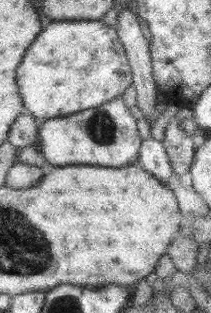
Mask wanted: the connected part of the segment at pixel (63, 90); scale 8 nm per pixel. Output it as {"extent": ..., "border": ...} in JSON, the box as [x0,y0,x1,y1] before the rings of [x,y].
{"extent":[17,21,132,120],"border":[[[53,21],[35,38],[27,48],[23,62],[17,68],[17,86],[23,98],[25,108],[35,118],[47,120],[81,112],[88,108],[97,108],[117,97],[132,86],[132,72],[127,56],[115,29],[103,21]]]}

